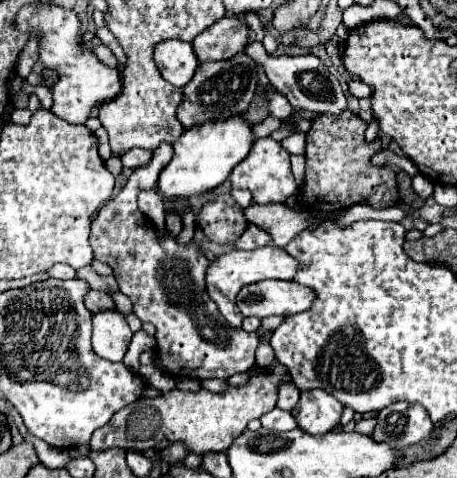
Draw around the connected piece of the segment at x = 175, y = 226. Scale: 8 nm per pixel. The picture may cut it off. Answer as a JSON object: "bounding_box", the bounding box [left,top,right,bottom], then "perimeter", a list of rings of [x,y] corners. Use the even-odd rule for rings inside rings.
{"bounding_box":[166,212,182,236],"perimeter":[[[166,212],[166,228],[176,236],[182,230],[182,216],[176,212]]]}

